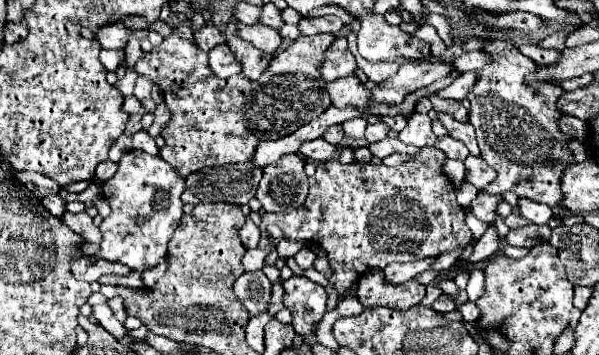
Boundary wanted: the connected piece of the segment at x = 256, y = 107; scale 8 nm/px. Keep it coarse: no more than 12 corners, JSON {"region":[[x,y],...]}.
{"region":[[193,29],[135,65],[163,89],[163,157],[185,179],[249,161],[331,105],[331,33],[261,79],[219,79]]}

